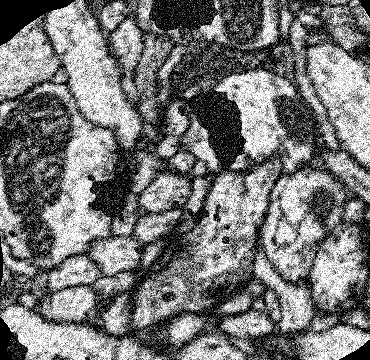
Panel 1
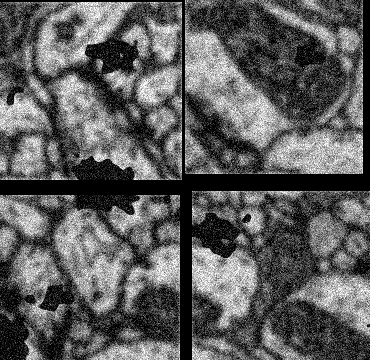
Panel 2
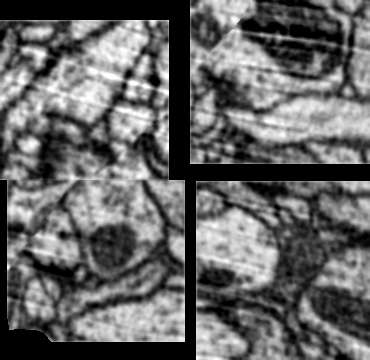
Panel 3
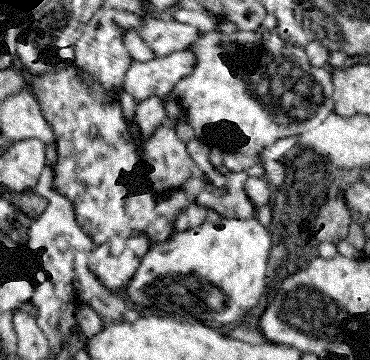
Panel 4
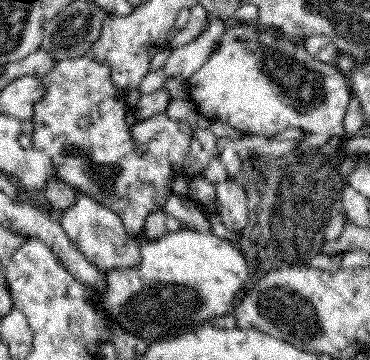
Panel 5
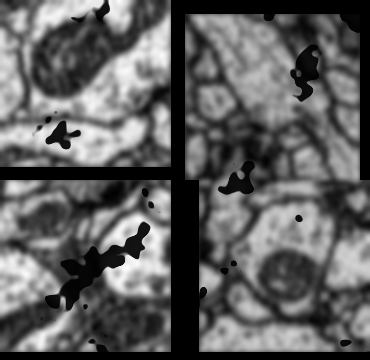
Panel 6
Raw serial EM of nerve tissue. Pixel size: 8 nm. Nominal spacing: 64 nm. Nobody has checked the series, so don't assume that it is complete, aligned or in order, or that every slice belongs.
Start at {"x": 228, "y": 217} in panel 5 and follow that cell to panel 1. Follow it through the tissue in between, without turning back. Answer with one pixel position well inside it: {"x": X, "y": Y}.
{"x": 175, "y": 118}

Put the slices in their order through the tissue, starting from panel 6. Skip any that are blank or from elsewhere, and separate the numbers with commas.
6, 3, 1, 2, 4, 5

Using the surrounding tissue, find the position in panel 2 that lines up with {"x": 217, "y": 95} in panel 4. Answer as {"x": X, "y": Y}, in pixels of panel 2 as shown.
{"x": 220, "y": 77}

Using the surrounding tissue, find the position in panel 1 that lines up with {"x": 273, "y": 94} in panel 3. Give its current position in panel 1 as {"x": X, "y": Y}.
{"x": 94, "y": 140}

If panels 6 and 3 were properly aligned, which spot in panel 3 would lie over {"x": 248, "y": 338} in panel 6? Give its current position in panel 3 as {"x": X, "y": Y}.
{"x": 151, "y": 314}

